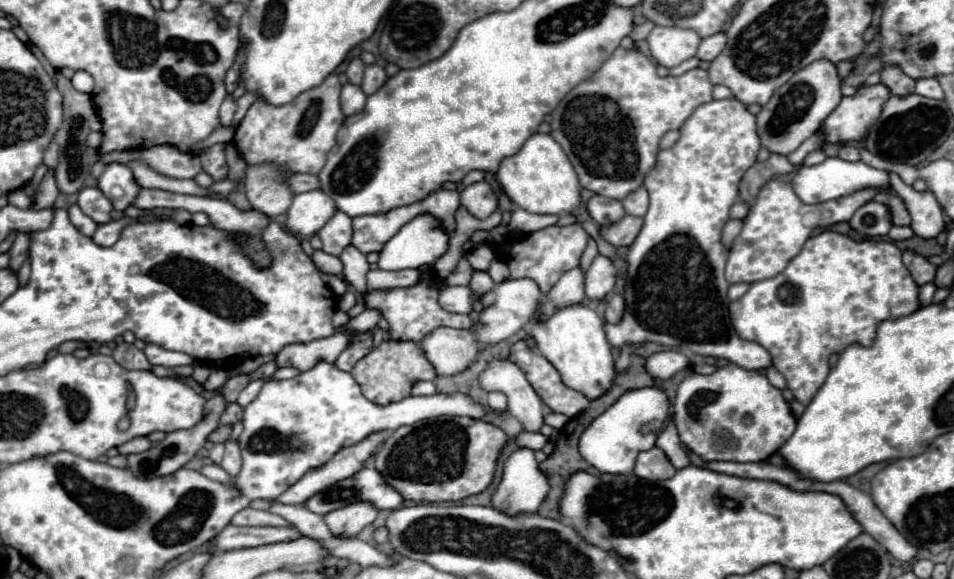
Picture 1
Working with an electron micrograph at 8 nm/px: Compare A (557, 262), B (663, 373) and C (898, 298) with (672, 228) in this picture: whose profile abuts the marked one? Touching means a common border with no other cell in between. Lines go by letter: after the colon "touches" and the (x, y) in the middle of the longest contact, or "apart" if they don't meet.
A: apart
B: touches (679, 350)
C: touches (747, 339)

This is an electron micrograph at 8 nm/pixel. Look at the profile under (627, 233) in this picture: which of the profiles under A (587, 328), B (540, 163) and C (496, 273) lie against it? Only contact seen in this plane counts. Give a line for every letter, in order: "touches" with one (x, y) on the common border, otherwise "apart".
A: apart
B: apart
C: apart

